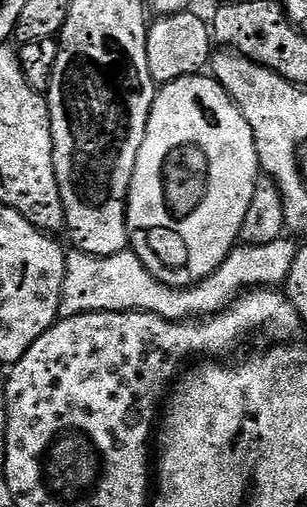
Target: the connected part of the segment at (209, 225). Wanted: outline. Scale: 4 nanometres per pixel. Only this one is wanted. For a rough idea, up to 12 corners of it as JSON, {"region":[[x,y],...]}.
{"region":[[212,75],[153,99],[127,226],[172,288],[239,244],[261,163]]}

